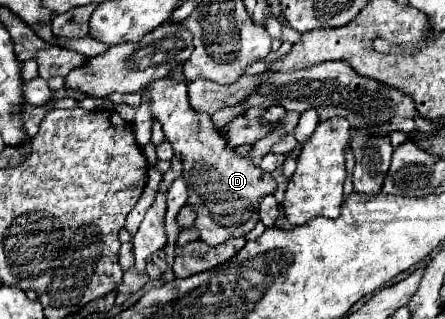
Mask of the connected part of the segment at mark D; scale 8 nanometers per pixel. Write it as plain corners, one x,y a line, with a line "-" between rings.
173,77
157,79
149,83
145,89
149,95
149,105
151,105
151,117
163,125
167,141
173,145
175,155
183,159
183,179
189,187
189,205
197,211
197,223
195,227
201,231
201,241
209,245
223,243
231,237
243,237
247,235
259,221
259,205
265,195
271,195
277,191
277,183
271,177
271,173
265,173
261,167
253,165
249,155
239,155
235,153
221,135
217,135
217,129
211,121
209,115
201,115
189,107
187,99
187,83
185,81
175,81

